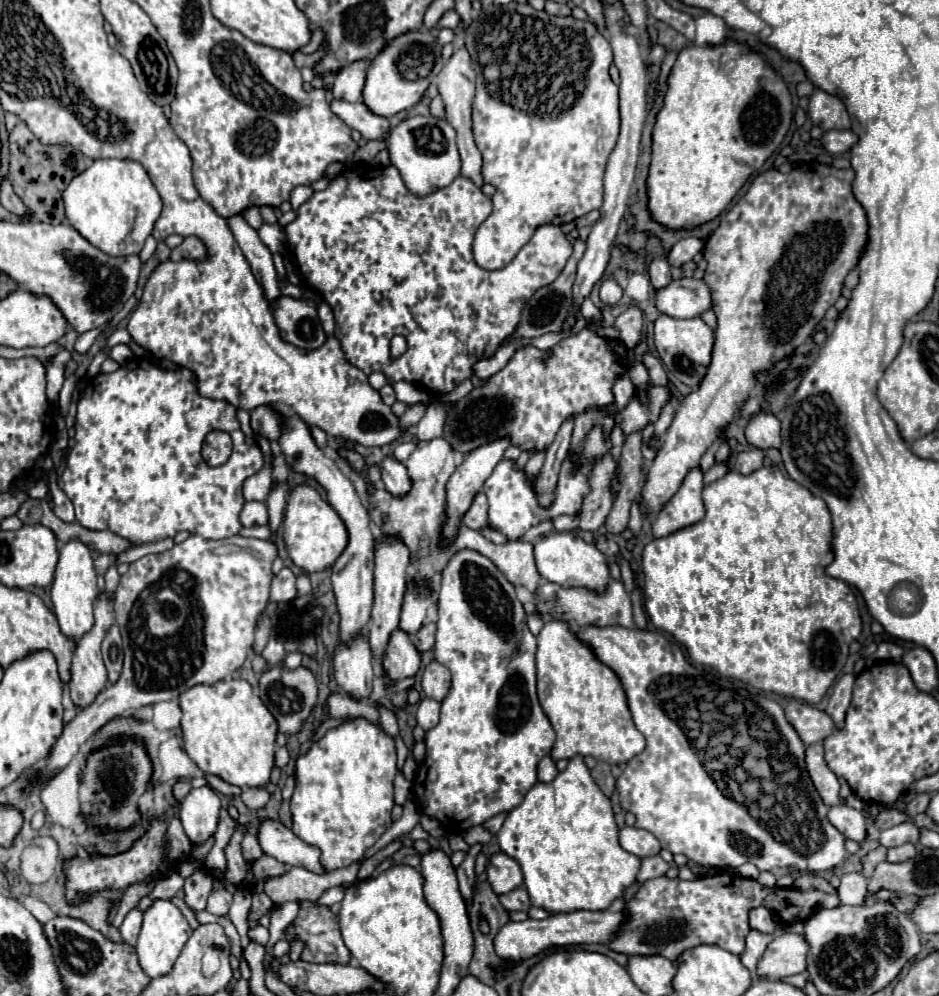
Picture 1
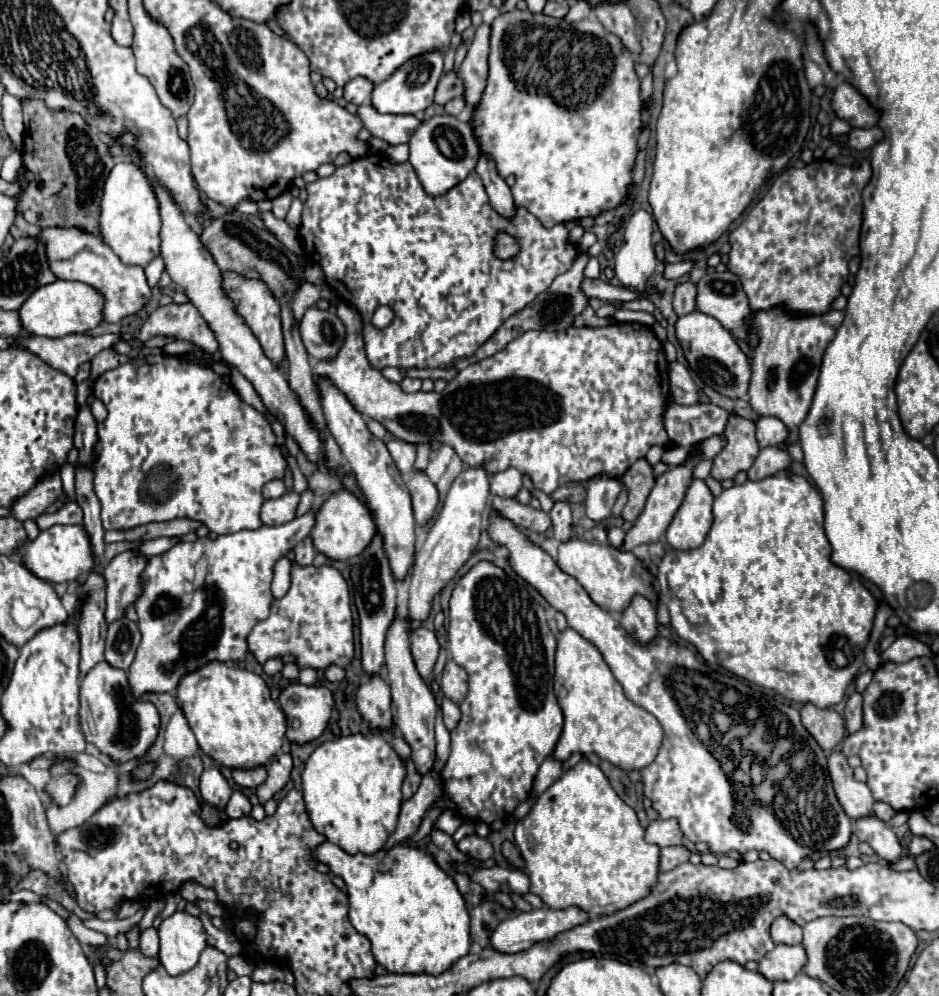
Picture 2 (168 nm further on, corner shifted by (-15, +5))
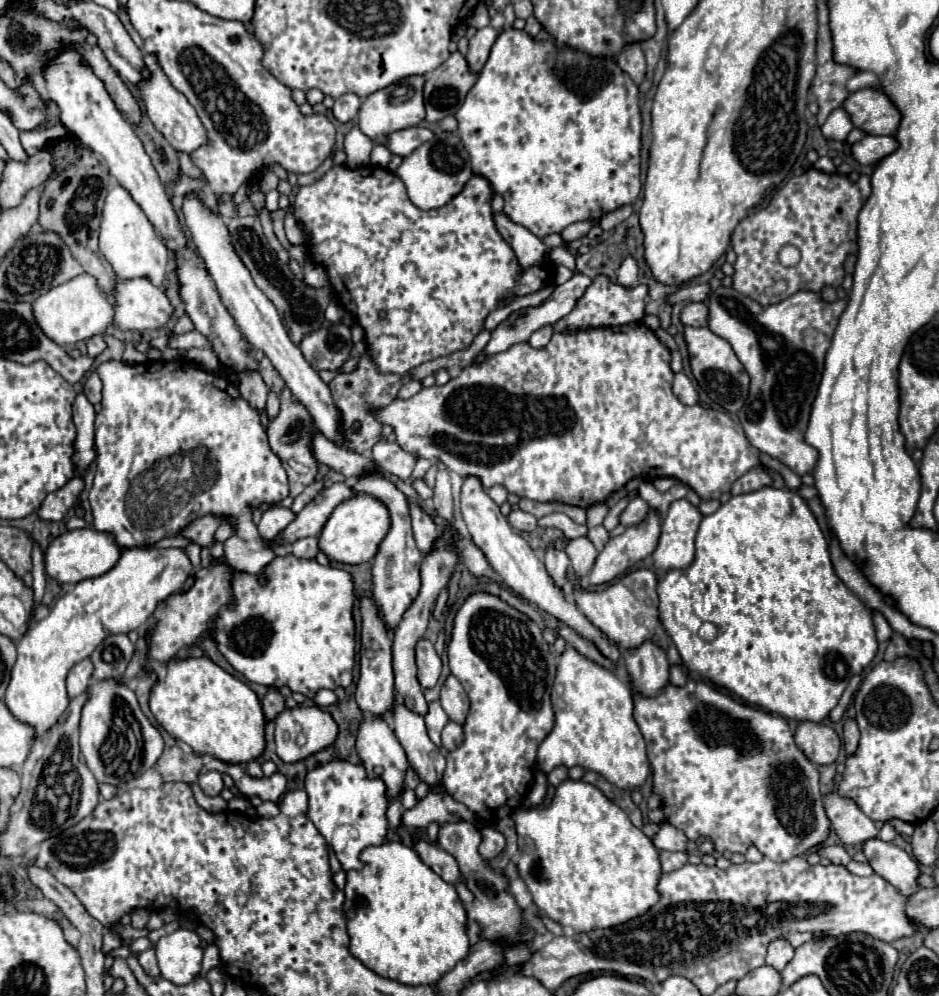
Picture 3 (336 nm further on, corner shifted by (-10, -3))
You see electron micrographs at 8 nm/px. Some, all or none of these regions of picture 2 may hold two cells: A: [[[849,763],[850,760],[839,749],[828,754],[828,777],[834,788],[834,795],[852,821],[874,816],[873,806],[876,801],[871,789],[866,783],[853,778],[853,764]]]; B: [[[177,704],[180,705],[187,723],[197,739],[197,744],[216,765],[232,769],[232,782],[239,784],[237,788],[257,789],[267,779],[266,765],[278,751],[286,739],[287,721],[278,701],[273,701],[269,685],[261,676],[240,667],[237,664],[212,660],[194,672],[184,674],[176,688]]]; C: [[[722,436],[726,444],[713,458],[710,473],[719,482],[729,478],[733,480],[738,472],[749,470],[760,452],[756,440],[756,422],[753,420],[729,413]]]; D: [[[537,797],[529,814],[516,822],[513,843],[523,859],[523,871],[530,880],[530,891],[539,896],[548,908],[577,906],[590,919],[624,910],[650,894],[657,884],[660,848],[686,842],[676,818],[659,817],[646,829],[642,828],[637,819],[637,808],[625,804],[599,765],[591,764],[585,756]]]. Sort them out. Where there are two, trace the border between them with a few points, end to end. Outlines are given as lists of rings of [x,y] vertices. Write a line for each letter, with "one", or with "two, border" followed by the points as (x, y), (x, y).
A: one
B: two, border (264, 766), (235, 767), (232, 769)
C: one
D: two, border (645, 829), (643, 837), (648, 842), (656, 843), (660, 847)

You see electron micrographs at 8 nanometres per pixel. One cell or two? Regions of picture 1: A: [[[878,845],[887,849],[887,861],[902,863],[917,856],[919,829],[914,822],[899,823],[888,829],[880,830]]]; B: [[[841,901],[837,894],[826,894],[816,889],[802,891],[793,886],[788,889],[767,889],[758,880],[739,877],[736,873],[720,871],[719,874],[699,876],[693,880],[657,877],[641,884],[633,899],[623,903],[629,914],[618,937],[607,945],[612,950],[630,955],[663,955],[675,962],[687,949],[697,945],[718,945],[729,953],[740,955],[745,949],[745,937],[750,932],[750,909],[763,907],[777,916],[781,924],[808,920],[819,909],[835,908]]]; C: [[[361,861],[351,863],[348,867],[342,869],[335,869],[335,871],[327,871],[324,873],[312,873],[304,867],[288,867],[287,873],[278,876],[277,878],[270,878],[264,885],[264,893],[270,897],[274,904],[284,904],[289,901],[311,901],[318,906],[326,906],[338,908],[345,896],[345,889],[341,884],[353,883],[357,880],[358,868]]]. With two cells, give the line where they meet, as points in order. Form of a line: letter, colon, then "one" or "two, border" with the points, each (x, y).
A: two, border (917, 845), (907, 841), (888, 848)
B: one
C: two, border (340, 886), (331, 886), (314, 901)

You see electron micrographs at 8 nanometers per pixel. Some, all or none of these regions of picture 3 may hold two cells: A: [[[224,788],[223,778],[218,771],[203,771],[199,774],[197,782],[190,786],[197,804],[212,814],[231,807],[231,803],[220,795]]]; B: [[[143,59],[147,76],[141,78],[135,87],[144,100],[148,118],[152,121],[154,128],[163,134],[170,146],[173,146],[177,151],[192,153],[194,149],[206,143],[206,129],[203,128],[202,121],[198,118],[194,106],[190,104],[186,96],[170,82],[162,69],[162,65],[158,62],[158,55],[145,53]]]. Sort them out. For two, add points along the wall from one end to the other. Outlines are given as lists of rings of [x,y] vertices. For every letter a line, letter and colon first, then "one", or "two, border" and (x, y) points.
A: two, border (197, 782), (197, 785), (207, 795), (220, 796)
B: one

